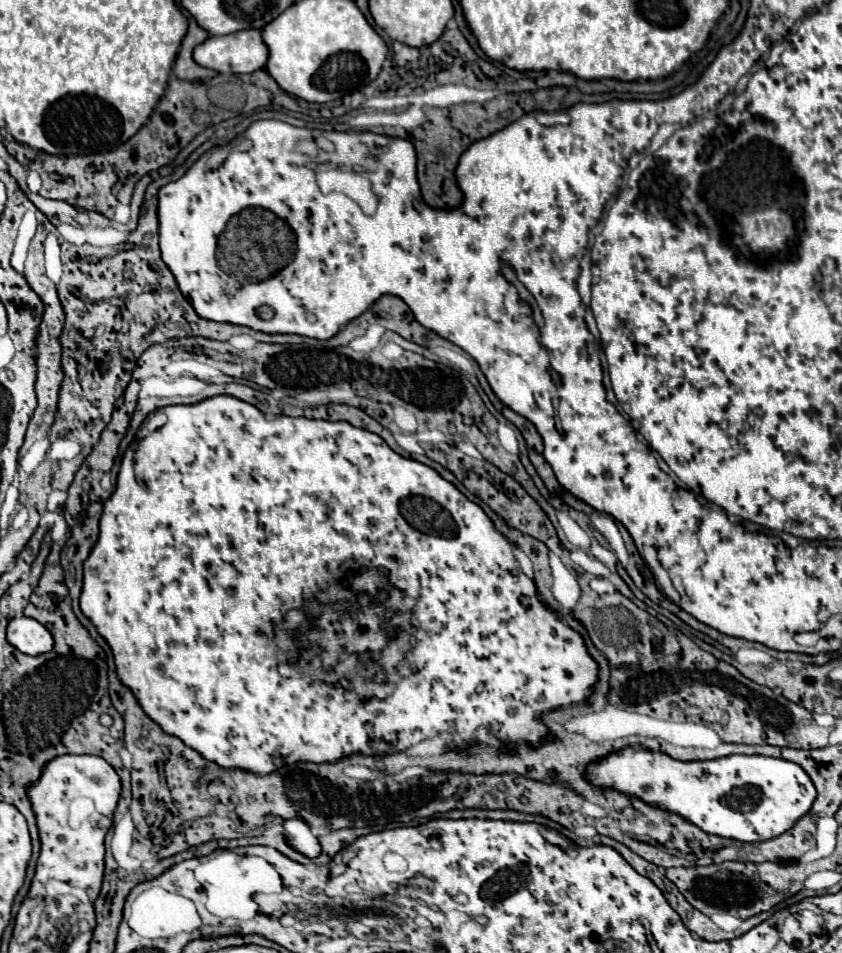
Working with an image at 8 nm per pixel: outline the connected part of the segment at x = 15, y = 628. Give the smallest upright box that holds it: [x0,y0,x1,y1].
[7,615,53,655]

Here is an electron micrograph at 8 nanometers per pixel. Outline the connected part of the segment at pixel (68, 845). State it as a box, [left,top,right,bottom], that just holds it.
[27,755,121,900]

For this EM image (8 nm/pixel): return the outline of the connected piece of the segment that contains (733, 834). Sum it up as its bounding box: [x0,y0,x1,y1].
[587,747,817,843]

